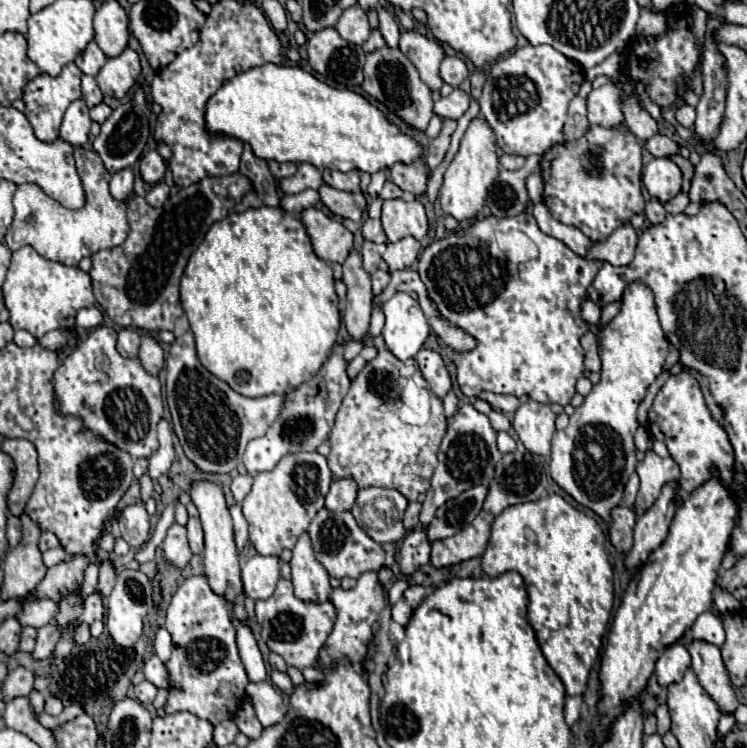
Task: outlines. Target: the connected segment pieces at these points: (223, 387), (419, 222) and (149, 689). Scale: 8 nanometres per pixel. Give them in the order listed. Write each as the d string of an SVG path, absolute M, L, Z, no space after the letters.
M190 331L176 337L170 345L166 357L166 399L184 455L204 473L232 473L242 461L248 441L268 431L274 419L278 419L278 411L284 403L284 395L250 399L232 391L228 383L202 367Z
M418 199L384 201L382 225L384 225L384 233L388 241L398 241L408 235L414 239L422 239L428 233L428 219Z
M142 681L140 685L136 685L134 687L134 695L136 695L136 699L142 703L142 705L150 705L152 701L154 701L154 697L156 697L156 687L152 685L152 683L148 683L148 681Z

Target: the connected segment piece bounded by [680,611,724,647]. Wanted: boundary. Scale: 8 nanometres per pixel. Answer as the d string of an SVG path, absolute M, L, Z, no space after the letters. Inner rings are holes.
M710 611L702 613L696 623L692 625L692 629L680 639L682 645L688 645L690 641L694 639L702 639L702 641L708 641L712 645L722 645L724 643L724 627L722 627L722 619L716 615L712 615Z

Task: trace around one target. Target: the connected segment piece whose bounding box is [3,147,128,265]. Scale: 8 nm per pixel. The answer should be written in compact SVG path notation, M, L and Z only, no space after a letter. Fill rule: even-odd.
M82 147L74 149L74 159L84 185L86 205L78 211L72 211L50 199L36 184L18 185L14 194L14 211L16 211L14 223L3 239L4 244L12 251L30 245L50 261L58 261L62 265L78 265L78 261L90 253L124 243L124 239L128 237L126 203L116 201L110 195L108 191L110 173L106 171L102 159L94 151Z

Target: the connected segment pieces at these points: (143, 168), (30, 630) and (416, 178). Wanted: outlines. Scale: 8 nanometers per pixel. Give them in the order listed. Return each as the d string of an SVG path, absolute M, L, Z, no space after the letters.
M156 149L142 155L142 159L140 159L140 175L142 175L142 179L146 183L154 185L154 183L162 181L164 173L166 173L166 161L160 157L160 153Z
M24 627L22 637L20 637L20 651L32 653L34 651L34 643L36 643L36 629L34 627Z
M396 163L390 169L390 179L402 191L410 191L414 197L420 197L420 195L426 193L426 173L418 165L402 165L402 163Z

